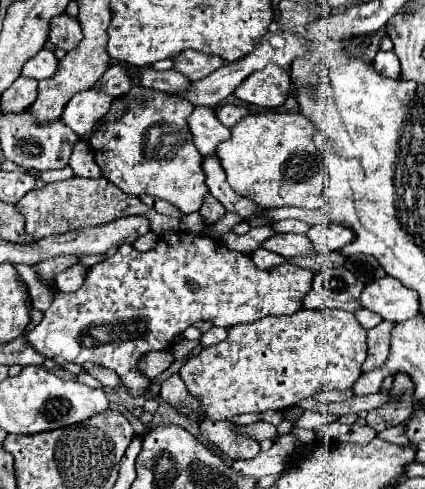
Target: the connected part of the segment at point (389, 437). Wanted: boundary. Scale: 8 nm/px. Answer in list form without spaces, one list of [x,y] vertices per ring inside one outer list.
[[[403,421],[401,425],[397,425],[397,427],[393,427],[393,429],[387,429],[385,433],[379,433],[379,437],[385,439],[385,441],[389,441],[389,443],[395,443],[395,445],[407,445],[407,443],[409,443],[409,439],[407,439],[407,435],[405,435],[407,423],[409,423],[409,421]]]

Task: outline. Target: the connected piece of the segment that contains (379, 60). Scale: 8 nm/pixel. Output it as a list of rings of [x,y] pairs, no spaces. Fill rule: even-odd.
[[[379,51],[373,59],[373,65],[377,69],[377,73],[385,75],[385,77],[391,77],[391,79],[399,79],[401,75],[401,65],[399,65],[399,59],[393,51]]]

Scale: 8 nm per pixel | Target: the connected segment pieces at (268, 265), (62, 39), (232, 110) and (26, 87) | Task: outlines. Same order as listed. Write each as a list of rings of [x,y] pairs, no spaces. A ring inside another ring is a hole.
[[[261,247],[251,255],[251,259],[253,259],[253,263],[257,265],[257,269],[261,269],[261,271],[265,271],[265,269],[275,269],[275,267],[287,263],[285,257],[277,255],[277,253],[271,253],[271,251],[267,251],[267,249],[261,249]]]
[[[61,13],[51,19],[49,23],[49,41],[53,41],[57,47],[71,51],[81,41],[81,25],[77,17],[69,17],[67,13]]]
[[[225,103],[225,105],[219,105],[217,107],[217,119],[225,125],[225,127],[233,127],[239,119],[243,119],[249,111],[247,111],[247,107],[239,107],[239,105],[229,105],[229,103]]]
[[[21,75],[1,95],[1,107],[3,113],[21,113],[27,111],[35,103],[35,99],[37,99],[37,81]]]

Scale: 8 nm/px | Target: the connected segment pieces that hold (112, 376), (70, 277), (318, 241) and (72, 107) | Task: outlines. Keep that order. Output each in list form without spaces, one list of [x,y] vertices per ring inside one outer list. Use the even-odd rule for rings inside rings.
[[[91,362],[83,364],[82,368],[85,372],[99,380],[104,387],[115,388],[122,385],[119,376],[109,368]]]
[[[79,263],[79,265],[73,265],[73,267],[69,267],[67,271],[59,273],[59,275],[55,277],[55,283],[57,283],[57,287],[59,287],[61,291],[77,291],[77,289],[83,285],[83,281],[85,281],[87,271],[89,271],[89,267],[81,265],[81,263]]]
[[[323,223],[311,227],[307,231],[307,237],[313,245],[313,253],[329,253],[339,251],[343,245],[347,245],[353,239],[353,233],[337,223]]]
[[[99,89],[81,91],[81,93],[73,95],[71,101],[65,105],[61,119],[81,137],[93,127],[93,121],[99,121],[103,117],[103,113],[109,111],[111,101],[113,101],[113,97]]]

